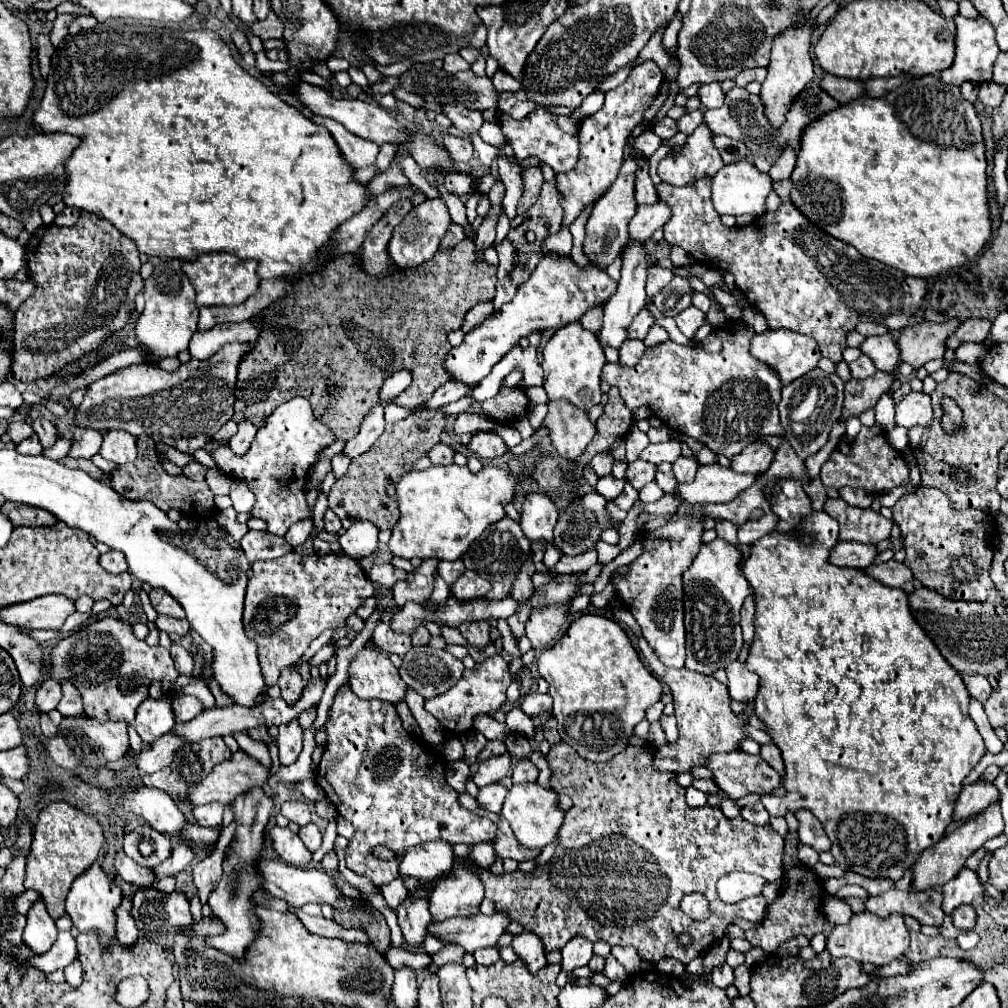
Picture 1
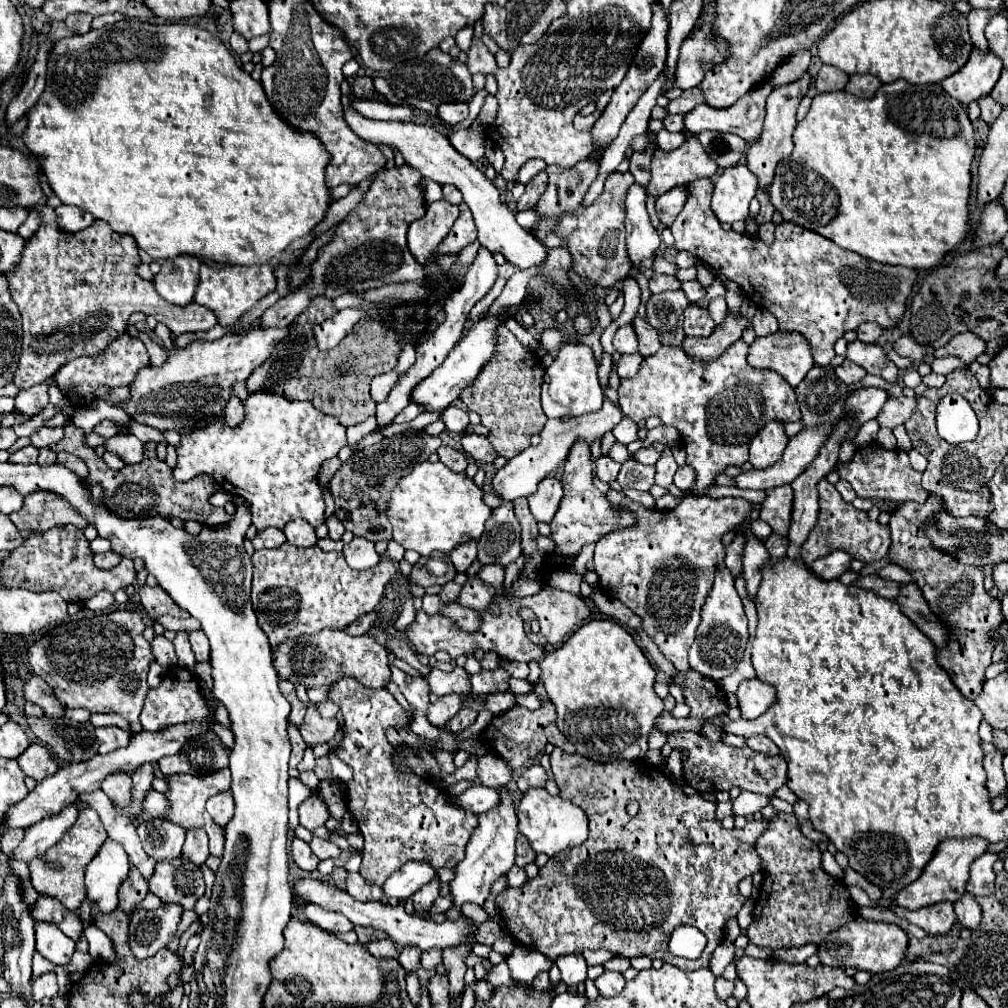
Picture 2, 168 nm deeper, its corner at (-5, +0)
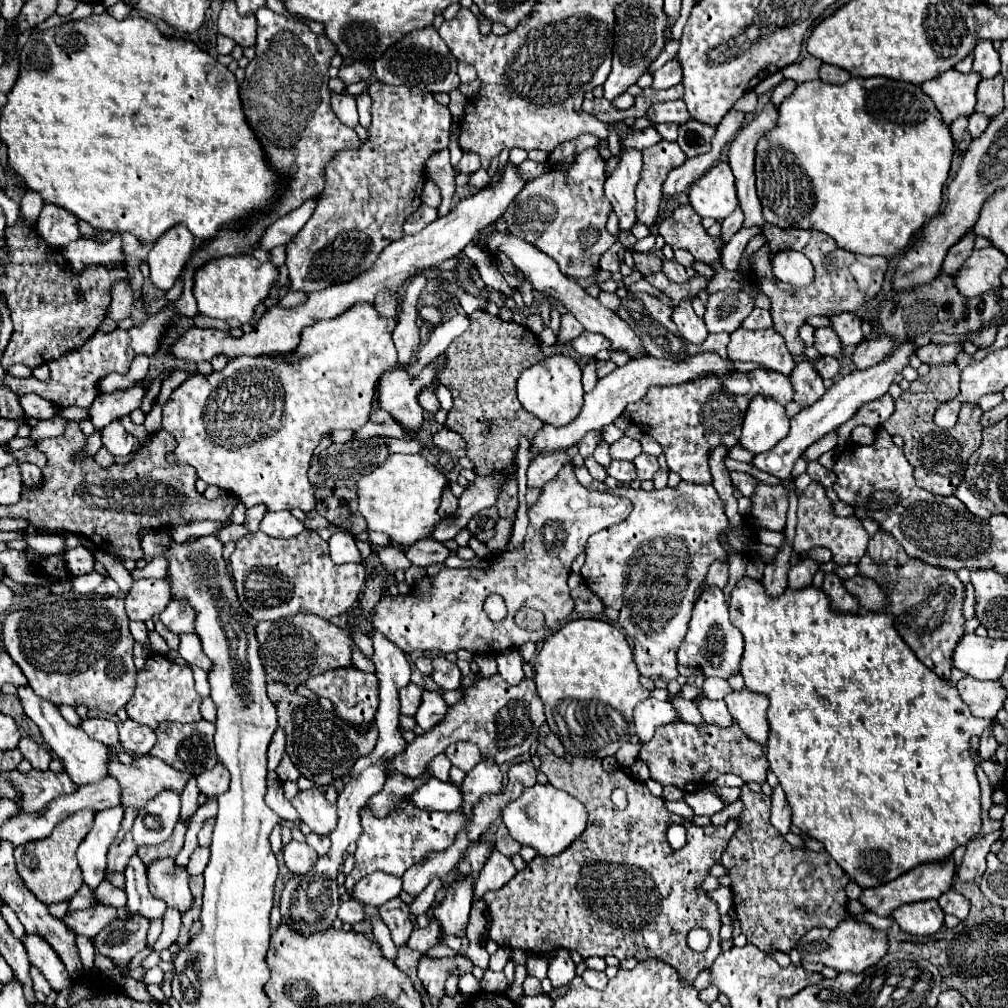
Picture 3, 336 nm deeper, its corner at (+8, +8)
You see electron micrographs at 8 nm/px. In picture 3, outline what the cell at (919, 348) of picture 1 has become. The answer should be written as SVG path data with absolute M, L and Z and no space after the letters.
M872 338L872 340L864 340L856 346L854 354L852 354L852 362L856 366L856 370L866 370L876 366L878 362L882 362L890 350L894 350L894 338Z

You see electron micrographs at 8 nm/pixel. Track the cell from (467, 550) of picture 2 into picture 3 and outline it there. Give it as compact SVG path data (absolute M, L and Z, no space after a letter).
M446 486L444 492L442 492L442 500L440 500L438 512L440 512L442 516L446 516L446 514L452 514L452 512L456 510L456 506L458 506L458 498L452 494L450 486Z

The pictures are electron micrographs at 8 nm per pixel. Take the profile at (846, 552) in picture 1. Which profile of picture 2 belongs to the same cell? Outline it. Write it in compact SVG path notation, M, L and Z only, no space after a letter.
M833 550L831 554L827 554L827 556L811 562L809 566L811 566L811 570L817 576L821 576L825 580L833 580L833 578L839 578L843 572L847 572L851 562L853 562L853 556L849 552L845 552L845 550Z

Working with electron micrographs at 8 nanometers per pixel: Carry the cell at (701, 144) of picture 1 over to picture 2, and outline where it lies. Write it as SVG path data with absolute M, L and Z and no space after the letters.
M689 136L675 150L657 150L651 162L651 182L647 194L661 196L663 192L689 184L699 178L711 178L717 174L717 162L703 150L697 136Z

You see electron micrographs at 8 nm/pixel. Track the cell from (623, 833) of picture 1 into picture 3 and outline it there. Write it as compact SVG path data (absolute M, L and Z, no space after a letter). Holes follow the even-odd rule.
M542 744L538 746L536 756L542 762L540 770L548 776L550 784L554 788L566 790L570 796L574 796L586 806L588 826L586 834L582 834L582 838L578 838L578 842L574 842L570 850L558 854L558 858L546 858L538 854L506 886L484 894L484 902L490 916L490 940L502 948L520 948L532 954L546 954L548 950L568 948L580 952L584 960L590 956L606 954L612 954L618 960L636 958L638 962L656 958L670 964L678 970L680 976L684 976L682 986L690 986L696 980L696 976L702 970L710 968L712 962L722 954L720 914L716 904L708 900L700 886L708 876L708 868L720 864L720 854L738 828L736 820L730 820L726 826L704 827L686 822L672 822L674 814L666 810L664 800L656 798L642 782L632 780L632 776L624 768L608 772L602 768L602 762L598 758L574 758L570 754L558 758ZM614 788L626 790L626 810L618 810L612 804L610 794ZM672 824L680 824L686 828L686 844L676 852L672 852L666 838L666 830ZM692 928L710 930L712 940L706 952L694 952L688 948L686 934Z

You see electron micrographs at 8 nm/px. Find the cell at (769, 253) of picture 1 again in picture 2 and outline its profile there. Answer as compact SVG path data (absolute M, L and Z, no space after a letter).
M709 178L695 180L687 188L689 188L687 202L671 226L671 232L675 236L675 248L691 252L699 262L709 266L713 272L723 274L729 280L737 282L739 288L749 298L749 302L753 302L757 308L769 310L777 318L779 330L783 332L795 330L801 332L805 338L809 338L815 364L829 366L829 362L835 358L833 350L835 342L847 330L857 330L857 326L861 326L863 322L877 322L883 328L893 328L901 322L907 310L907 298L911 296L913 284L917 280L915 270L867 260L851 250L839 248L835 242L823 238L817 232L803 230L803 226L785 220L775 226L775 240L771 246L767 246L763 240L753 240L753 236L721 228L721 222L715 218L711 210L713 182Z

